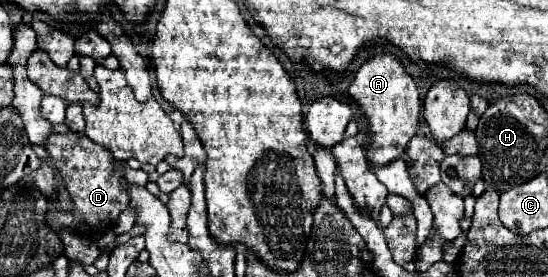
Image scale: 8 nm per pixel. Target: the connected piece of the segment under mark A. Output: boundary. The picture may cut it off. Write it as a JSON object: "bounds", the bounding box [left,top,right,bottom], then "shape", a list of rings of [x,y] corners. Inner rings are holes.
{"bounds":[349,53,421,165],"shape":[[[377,53],[369,57],[355,73],[353,83],[349,85],[349,95],[363,107],[371,131],[375,133],[371,149],[367,149],[369,163],[385,165],[397,159],[405,151],[413,135],[417,133],[419,115],[421,115],[421,99],[417,85],[413,77],[405,71],[401,59],[391,53]]]}

